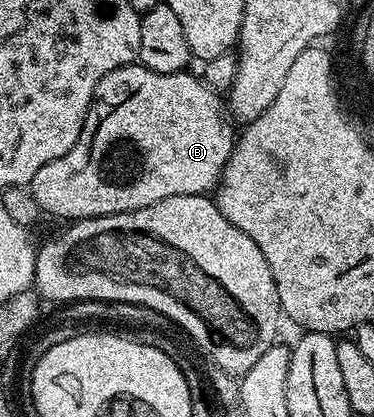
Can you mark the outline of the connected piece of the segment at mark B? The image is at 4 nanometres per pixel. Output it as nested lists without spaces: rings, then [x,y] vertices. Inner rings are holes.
[[[131,64],[116,68],[116,72],[108,72],[100,84],[96,84],[94,102],[86,113],[84,128],[76,140],[76,144],[64,156],[52,160],[52,164],[44,164],[40,172],[31,180],[29,187],[32,196],[36,196],[36,204],[47,215],[55,214],[58,218],[65,220],[77,220],[79,218],[99,218],[109,214],[119,214],[120,212],[132,212],[140,208],[148,208],[148,204],[156,204],[160,200],[168,200],[168,196],[184,196],[185,194],[209,195],[217,187],[218,180],[222,176],[222,169],[228,164],[230,153],[234,151],[236,141],[236,130],[230,127],[231,119],[228,117],[227,107],[220,99],[219,91],[206,83],[201,77],[190,74],[186,70],[165,74],[164,72],[152,72],[147,66],[141,64]]]

